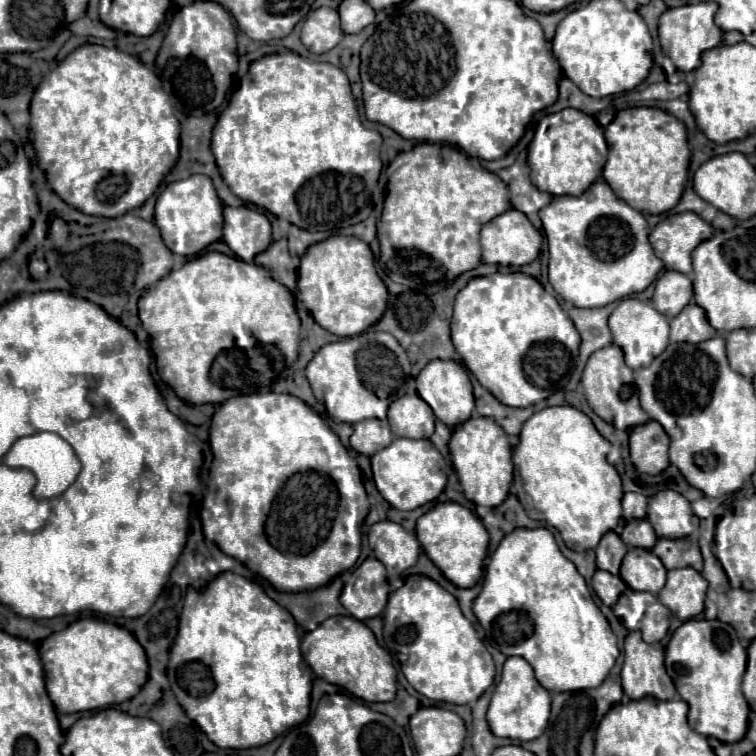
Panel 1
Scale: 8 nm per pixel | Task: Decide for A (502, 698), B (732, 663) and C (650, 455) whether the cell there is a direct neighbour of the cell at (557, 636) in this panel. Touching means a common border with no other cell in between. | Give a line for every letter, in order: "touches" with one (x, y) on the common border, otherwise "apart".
A: touches (533, 671)
B: apart
C: apart

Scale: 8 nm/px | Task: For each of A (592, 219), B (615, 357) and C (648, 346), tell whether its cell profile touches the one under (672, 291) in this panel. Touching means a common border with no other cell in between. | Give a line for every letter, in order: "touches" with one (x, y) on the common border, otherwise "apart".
A: touches (658, 276)
B: apart
C: touches (658, 311)

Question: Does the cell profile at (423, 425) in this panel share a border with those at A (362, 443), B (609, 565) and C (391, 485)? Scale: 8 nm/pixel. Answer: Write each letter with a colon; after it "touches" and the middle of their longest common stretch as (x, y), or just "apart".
A: touches (390, 427)
B: apart
C: touches (411, 438)

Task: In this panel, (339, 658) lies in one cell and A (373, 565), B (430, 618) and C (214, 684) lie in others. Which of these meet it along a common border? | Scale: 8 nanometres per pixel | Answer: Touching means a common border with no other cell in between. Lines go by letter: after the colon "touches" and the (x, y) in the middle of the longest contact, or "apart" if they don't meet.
A: touches (355, 618)
B: touches (386, 649)
C: touches (304, 659)

